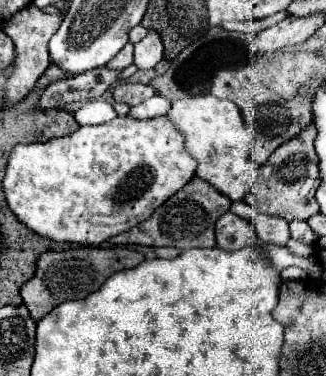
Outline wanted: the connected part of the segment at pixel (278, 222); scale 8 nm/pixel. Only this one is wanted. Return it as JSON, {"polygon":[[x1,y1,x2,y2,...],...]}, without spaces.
{"polygon":[[257,214,253,220,257,228,257,238,267,244,277,244,277,246,287,246,289,236,289,224,281,218,273,218,267,214]]}

